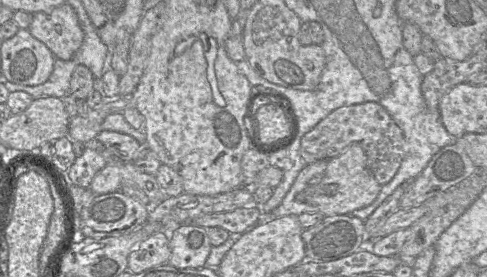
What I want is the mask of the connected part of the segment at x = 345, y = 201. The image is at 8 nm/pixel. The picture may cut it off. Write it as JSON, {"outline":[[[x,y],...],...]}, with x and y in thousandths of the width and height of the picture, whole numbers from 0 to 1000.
{"outline":[[[727,513],[690,567],[628,592],[577,736],[561,758],[556,780],[542,780],[542,787],[612,780],[641,765],[661,769],[667,783],[708,776],[760,740],[776,708],[782,675],[756,606],[754,567],[743,527]]]}

